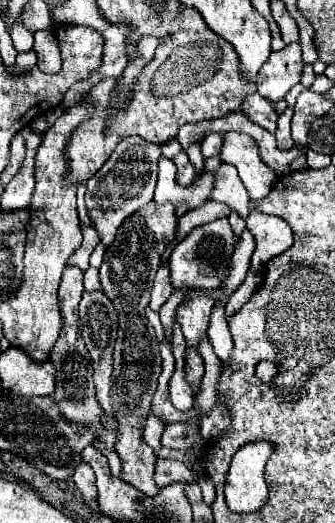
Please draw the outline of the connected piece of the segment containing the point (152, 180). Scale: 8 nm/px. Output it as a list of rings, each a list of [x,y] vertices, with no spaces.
[[[139,135],[123,137],[111,157],[103,163],[103,167],[87,181],[85,203],[89,209],[89,217],[93,227],[97,229],[101,243],[107,247],[117,235],[121,223],[131,217],[137,209],[153,201],[155,185],[157,185],[157,163],[161,157],[161,145],[151,143]]]

